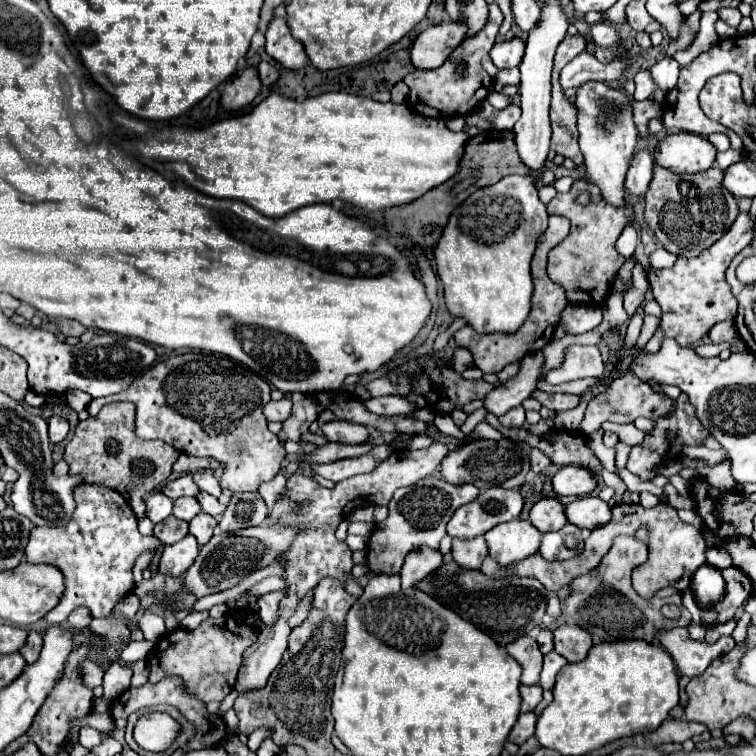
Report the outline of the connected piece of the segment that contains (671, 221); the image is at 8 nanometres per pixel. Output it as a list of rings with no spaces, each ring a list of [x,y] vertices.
[[[653,165],[653,179],[645,193],[645,223],[655,233],[657,241],[675,255],[697,257],[701,251],[719,241],[733,225],[739,207],[735,197],[721,185],[723,171],[707,169],[695,175],[675,175],[659,165]]]

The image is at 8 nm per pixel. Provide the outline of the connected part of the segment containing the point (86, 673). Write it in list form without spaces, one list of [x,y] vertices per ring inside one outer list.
[[[84,661],[80,665],[81,675],[89,687],[99,687],[103,685],[103,675],[105,675],[106,667],[101,663],[92,661]]]

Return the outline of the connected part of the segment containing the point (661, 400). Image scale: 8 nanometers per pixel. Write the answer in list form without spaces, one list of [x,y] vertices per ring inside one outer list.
[[[625,373],[615,377],[603,393],[599,393],[595,399],[591,399],[587,403],[587,411],[585,417],[581,421],[581,431],[583,433],[593,433],[595,429],[601,427],[601,423],[605,421],[613,421],[613,423],[633,423],[637,417],[649,417],[649,419],[659,419],[663,415],[667,415],[667,411],[671,409],[673,401],[669,401],[669,397],[655,393],[649,383],[639,381],[633,373]]]

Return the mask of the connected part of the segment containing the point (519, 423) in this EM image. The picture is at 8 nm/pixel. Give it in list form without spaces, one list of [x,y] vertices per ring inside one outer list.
[[[515,407],[515,409],[507,411],[505,415],[499,417],[499,423],[503,427],[523,427],[525,425],[525,409],[523,407]]]

